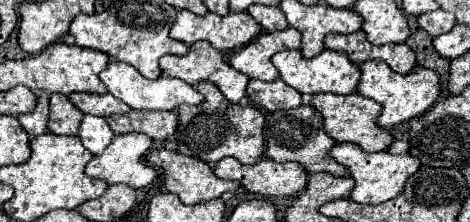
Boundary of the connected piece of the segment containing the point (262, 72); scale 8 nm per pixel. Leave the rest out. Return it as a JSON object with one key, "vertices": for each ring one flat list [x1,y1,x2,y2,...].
{"vertices":[[286,28,280,32,264,32,256,40,248,42,244,48,230,56,230,66,248,78,276,80,278,70,272,64,272,56,282,50,300,50,300,32,296,28]]}

